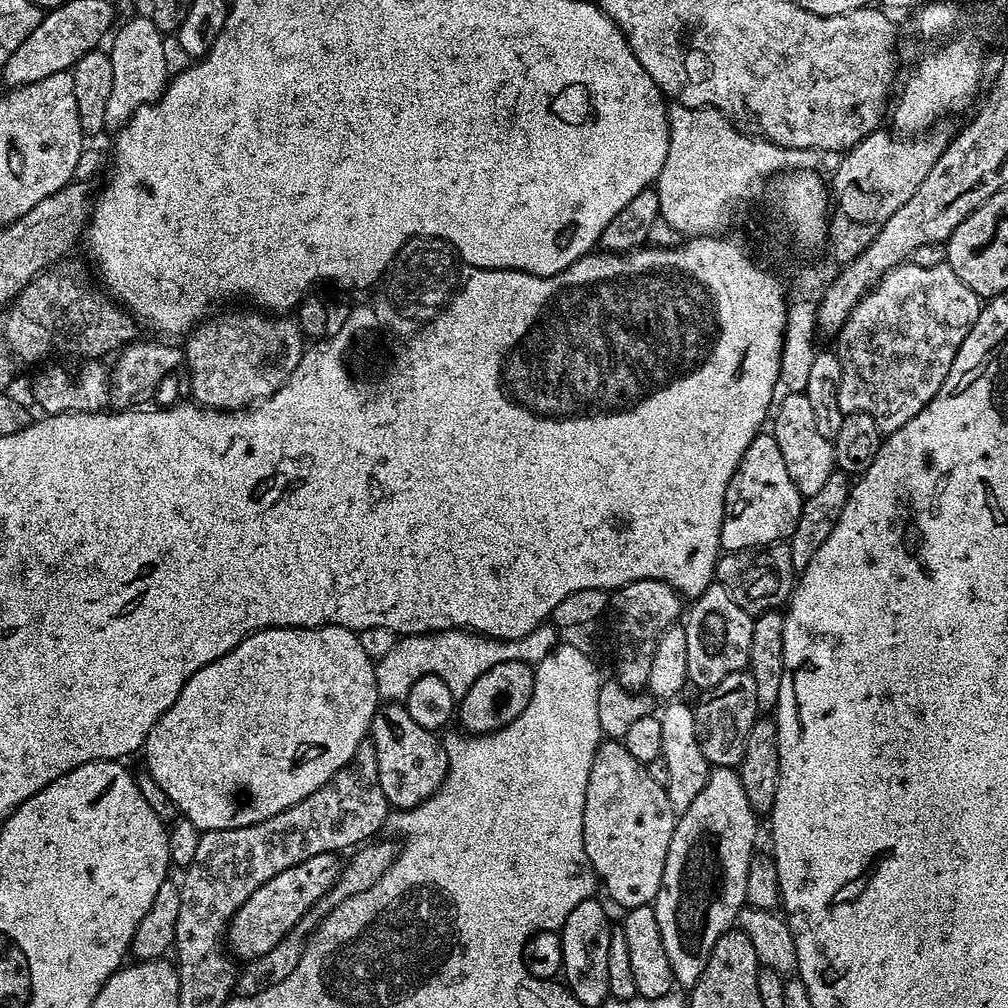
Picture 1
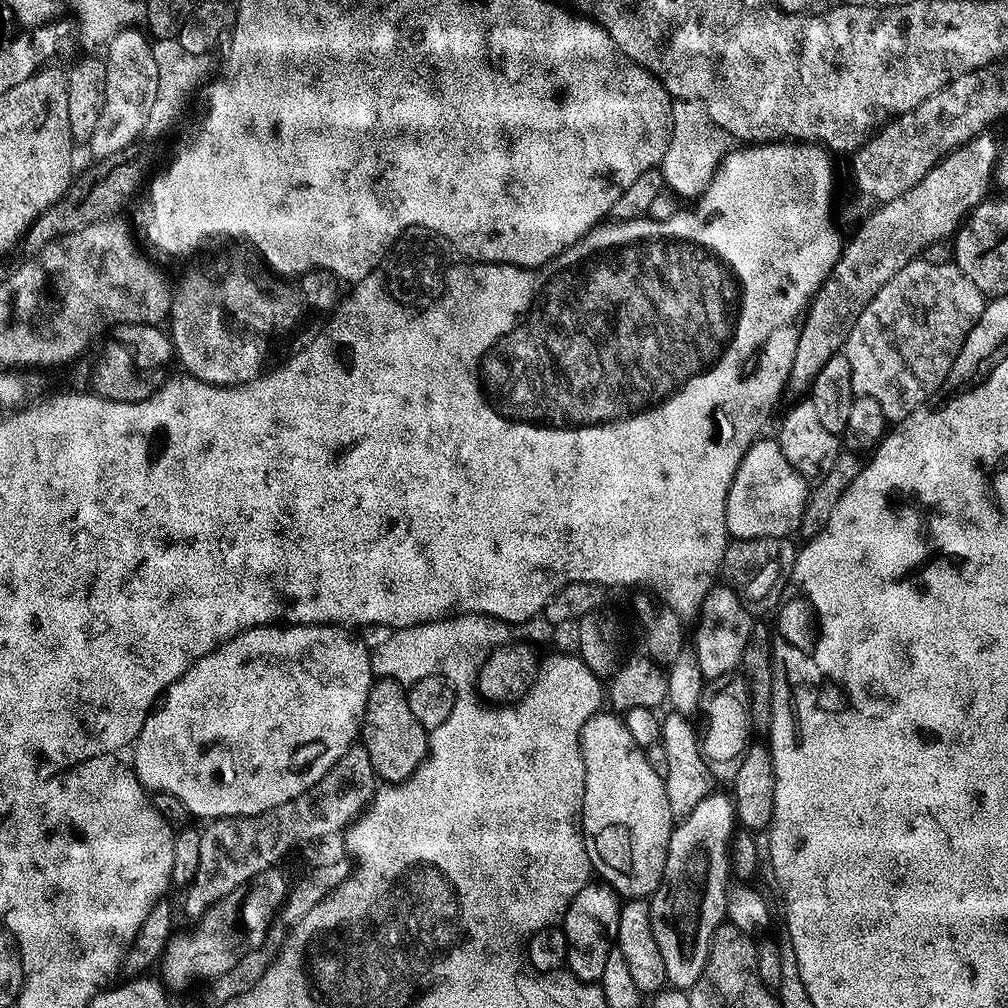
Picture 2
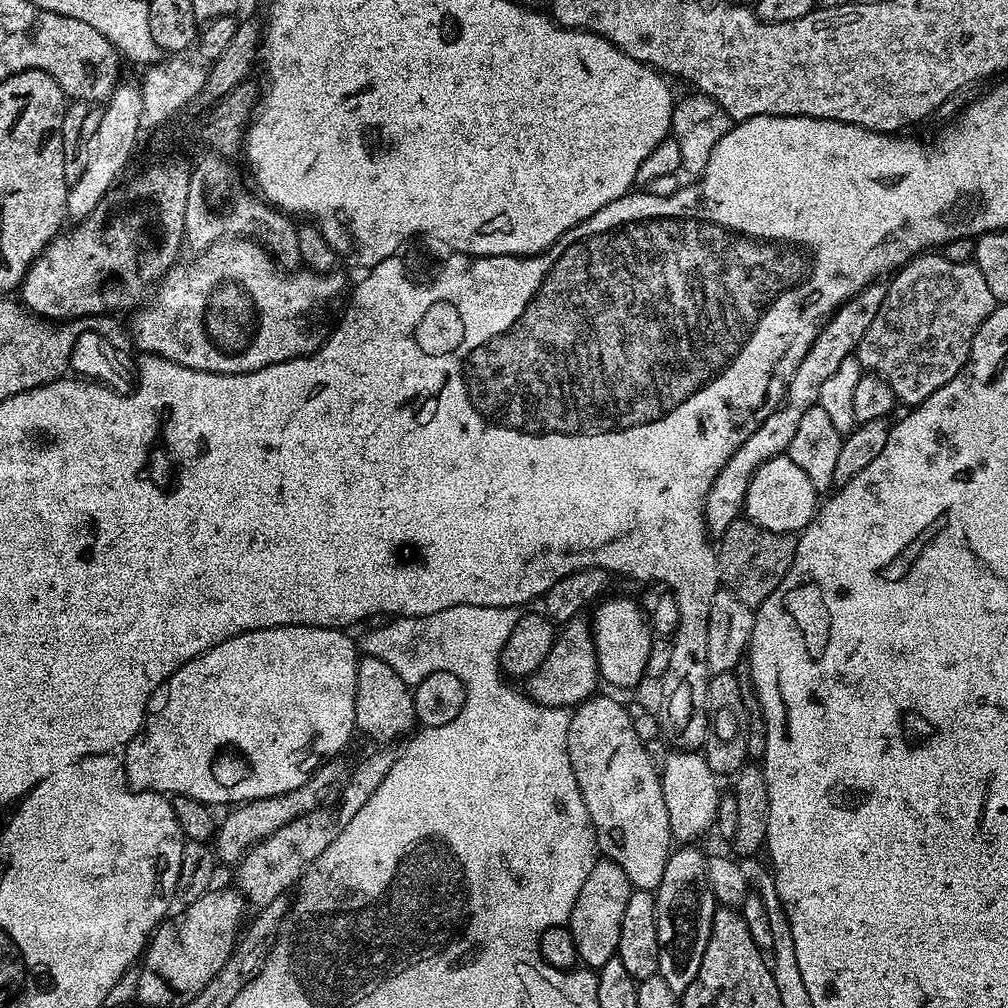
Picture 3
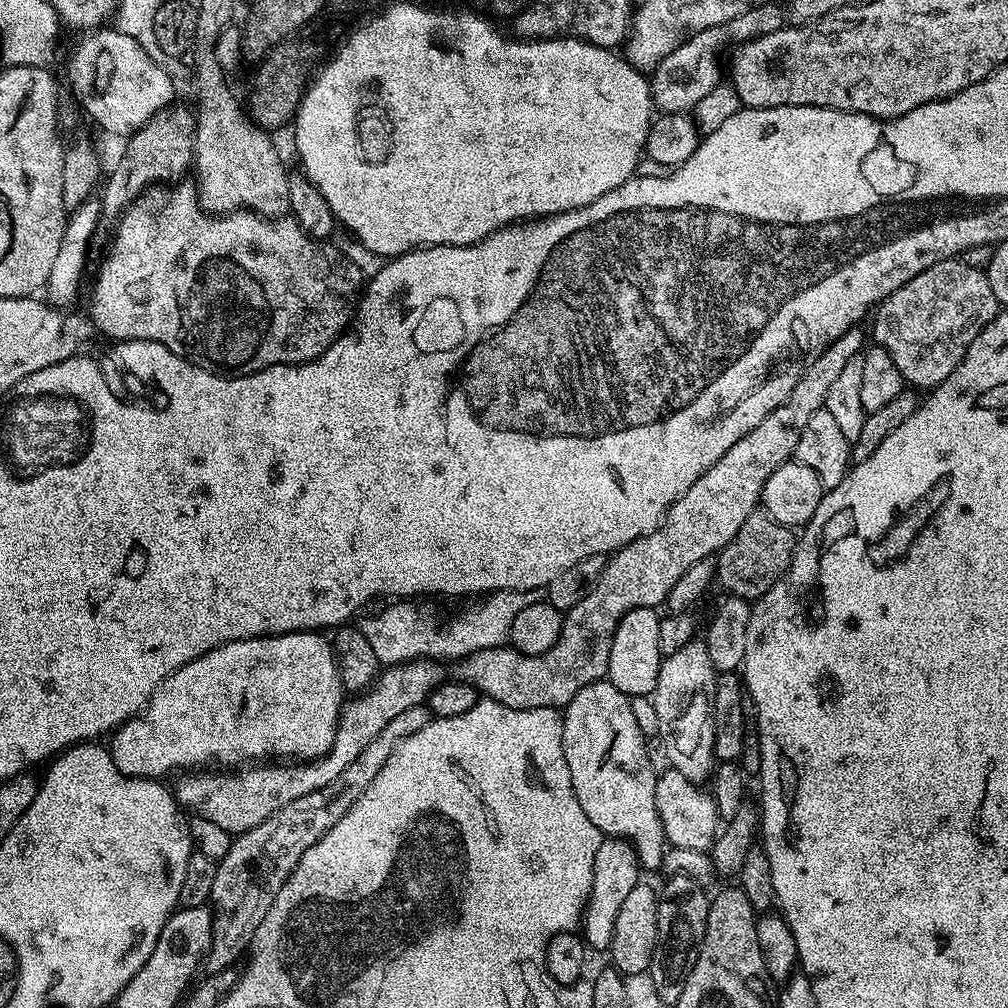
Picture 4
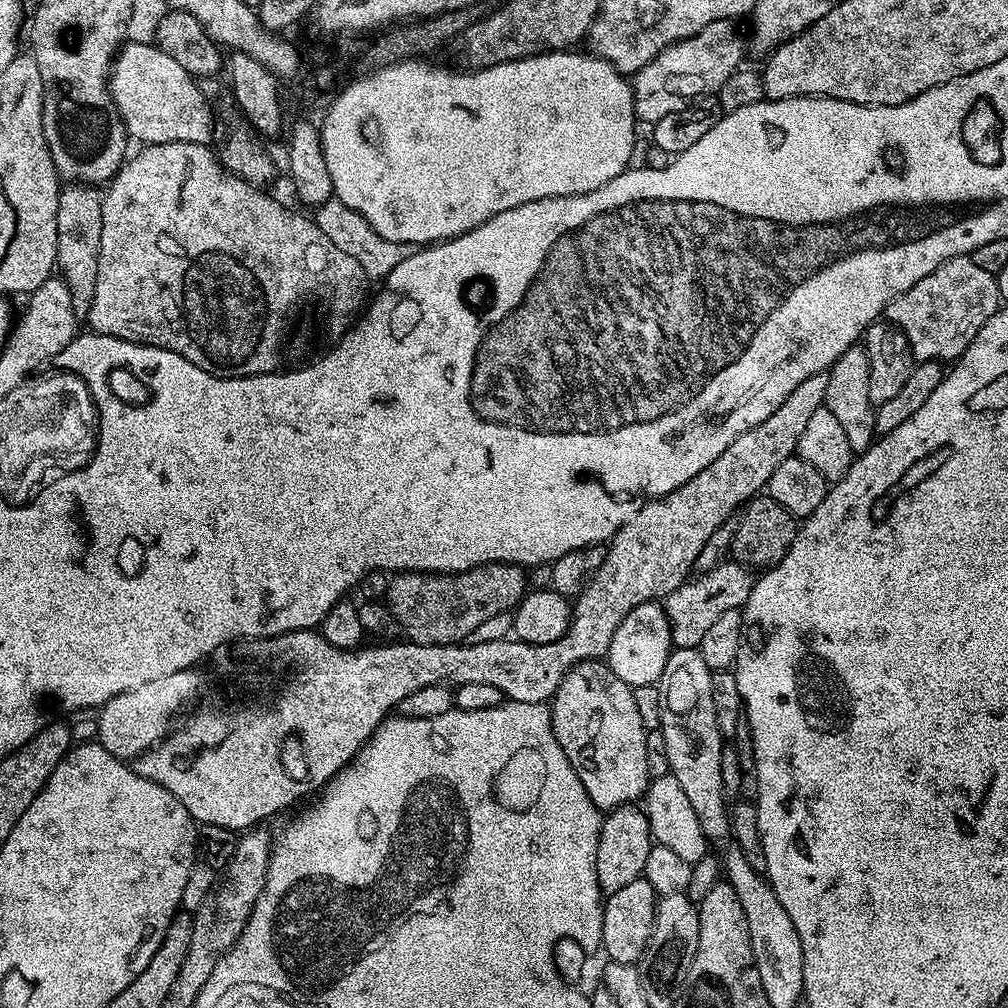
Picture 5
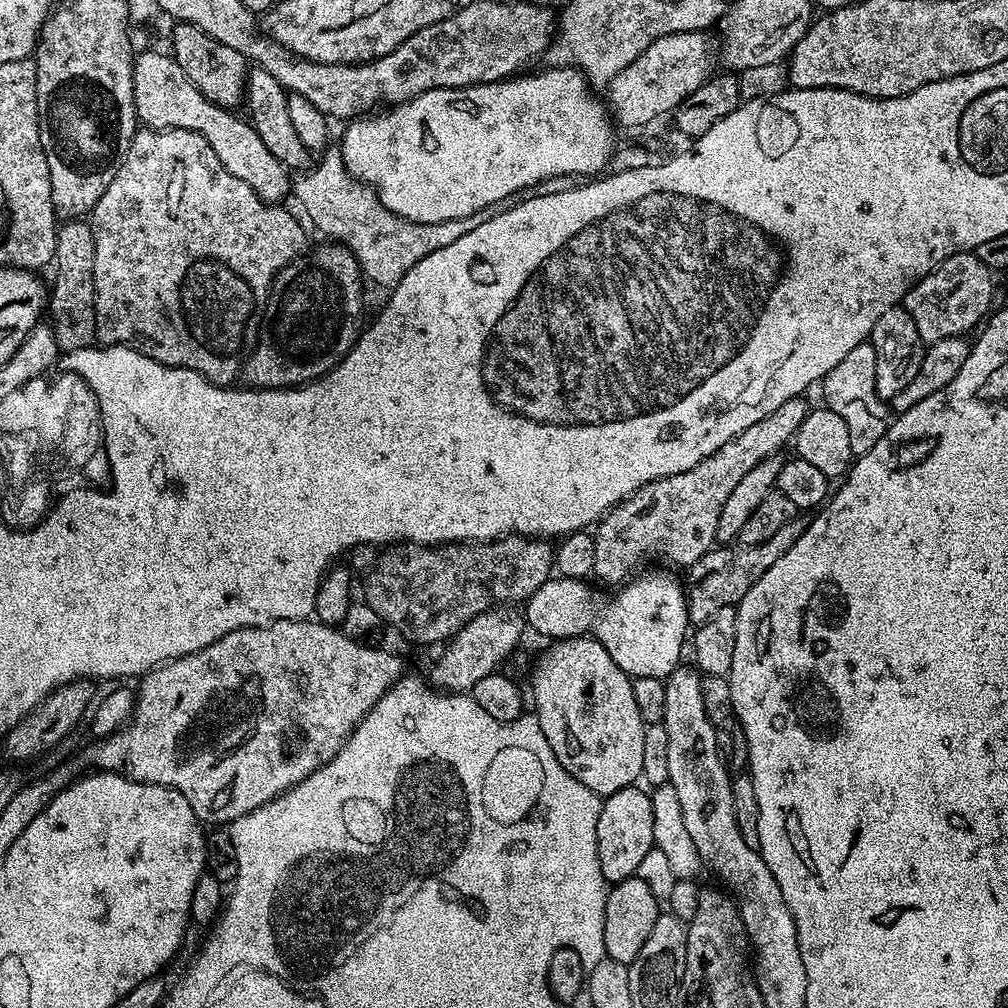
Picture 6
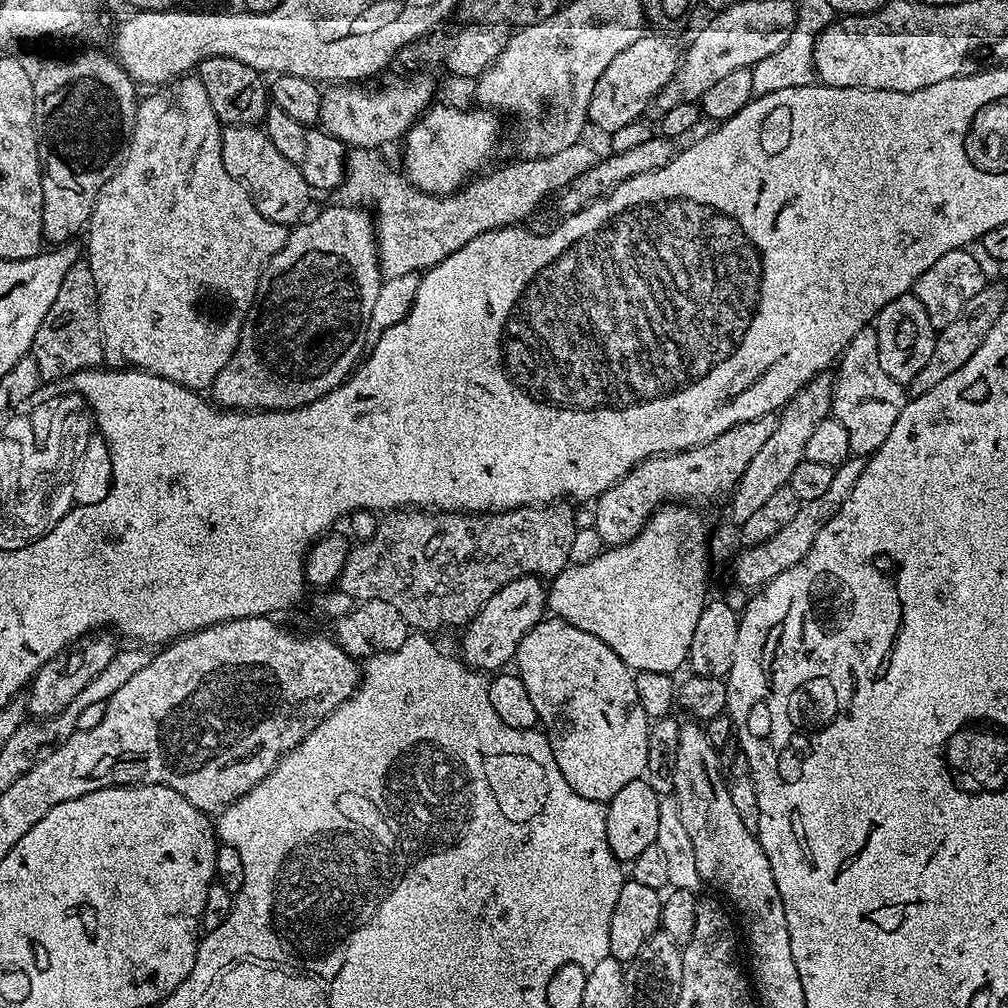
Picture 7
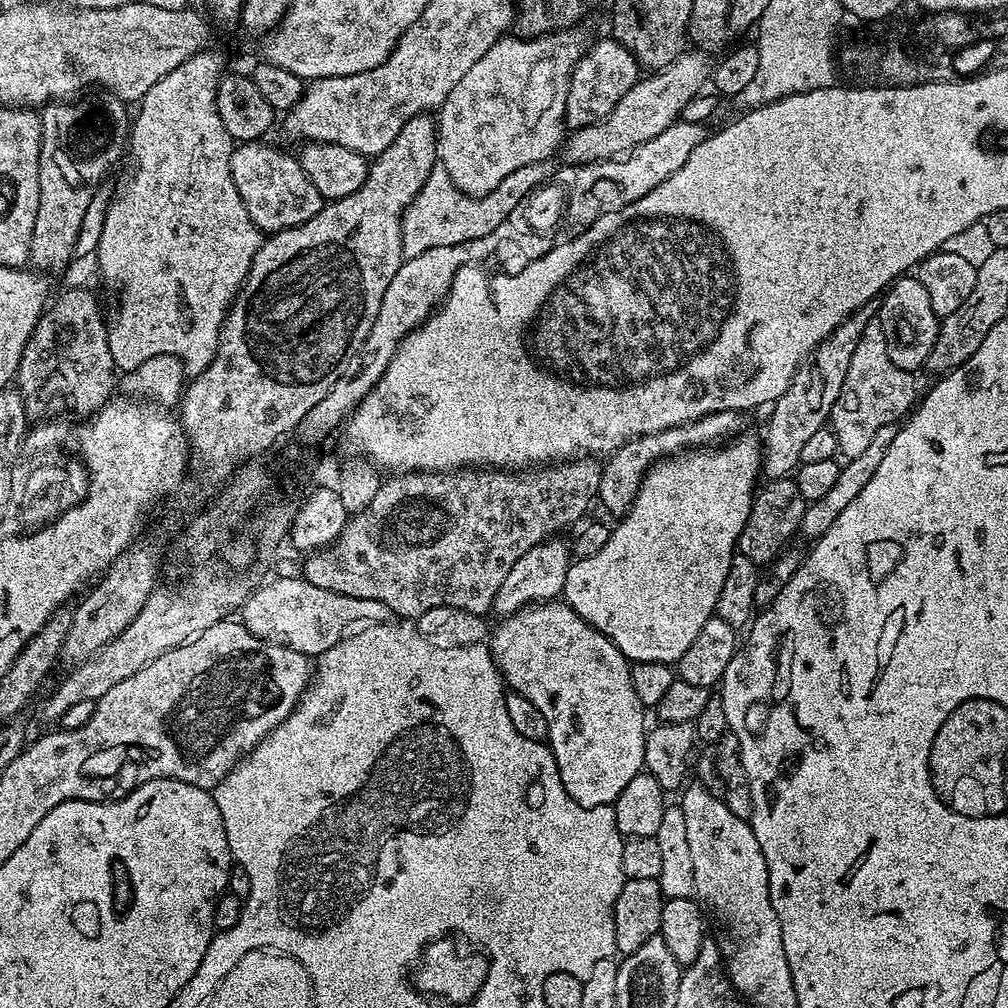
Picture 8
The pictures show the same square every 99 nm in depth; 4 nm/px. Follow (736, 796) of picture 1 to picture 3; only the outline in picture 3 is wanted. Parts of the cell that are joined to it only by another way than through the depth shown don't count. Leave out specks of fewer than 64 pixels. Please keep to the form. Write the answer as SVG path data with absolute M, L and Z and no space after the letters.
M680 846L669 855L662 882L655 888L656 921L658 922L658 975L670 986L670 990L682 994L694 982L698 966L702 966L702 954L706 954L706 942L710 938L710 926L718 907L718 901L708 881L708 862L705 853L700 853L696 846Z

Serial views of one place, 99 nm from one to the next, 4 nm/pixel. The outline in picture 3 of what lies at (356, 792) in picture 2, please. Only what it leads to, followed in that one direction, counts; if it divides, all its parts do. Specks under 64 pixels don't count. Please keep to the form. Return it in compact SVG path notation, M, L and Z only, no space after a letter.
M333 758L325 762L298 790L290 790L286 794L278 794L261 800L249 800L246 804L237 804L225 820L219 821L214 837L214 853L221 865L239 864L241 858L247 854L258 842L262 842L274 830L282 830L294 818L306 815L307 812L317 812L320 808L327 808L339 800L342 790L352 776L353 765L347 764L344 758Z

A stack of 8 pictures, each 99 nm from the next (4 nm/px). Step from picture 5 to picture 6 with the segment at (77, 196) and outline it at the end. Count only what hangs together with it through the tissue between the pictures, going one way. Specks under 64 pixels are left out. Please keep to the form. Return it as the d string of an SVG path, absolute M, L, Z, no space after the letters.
M68 218L59 225L56 238L56 254L54 257L54 269L56 277L50 280L50 299L46 308L52 311L50 327L56 336L56 341L61 353L82 350L93 347L96 340L96 291L94 290L94 234L91 223L80 218Z

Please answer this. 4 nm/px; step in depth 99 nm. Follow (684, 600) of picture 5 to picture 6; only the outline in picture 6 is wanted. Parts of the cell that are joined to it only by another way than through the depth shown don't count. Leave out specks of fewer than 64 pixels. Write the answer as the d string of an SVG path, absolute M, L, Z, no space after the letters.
M797 516L790 522L786 522L773 537L768 538L764 543L738 547L716 546L705 556L698 558L698 562L691 564L687 569L688 580L686 579L689 625L705 624L707 620L714 618L714 614L718 614L718 610L739 604L746 591L754 586L754 582L766 574L770 566L774 566L790 550L790 547L794 546L808 528L808 521L807 517Z

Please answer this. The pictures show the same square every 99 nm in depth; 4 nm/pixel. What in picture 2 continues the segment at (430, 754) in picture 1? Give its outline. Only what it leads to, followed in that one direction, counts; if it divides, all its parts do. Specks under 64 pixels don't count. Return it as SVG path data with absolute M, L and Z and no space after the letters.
M377 679L366 698L362 720L358 736L366 754L370 754L377 777L384 782L399 782L415 774L416 767L428 757L429 729L414 718L405 685L396 680Z

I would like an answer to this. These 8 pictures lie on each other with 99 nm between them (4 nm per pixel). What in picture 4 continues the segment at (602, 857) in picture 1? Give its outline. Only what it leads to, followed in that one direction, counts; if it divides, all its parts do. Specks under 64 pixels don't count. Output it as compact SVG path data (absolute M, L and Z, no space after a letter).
M605 678L590 686L582 686L574 698L562 709L562 750L566 754L566 766L570 766L570 782L578 798L578 806L586 810L586 818L598 826L605 837L626 840L636 851L641 869L659 869L664 860L666 841L662 822L658 818L658 806L654 806L656 774L647 758L646 737L638 730L629 696L611 679Z

